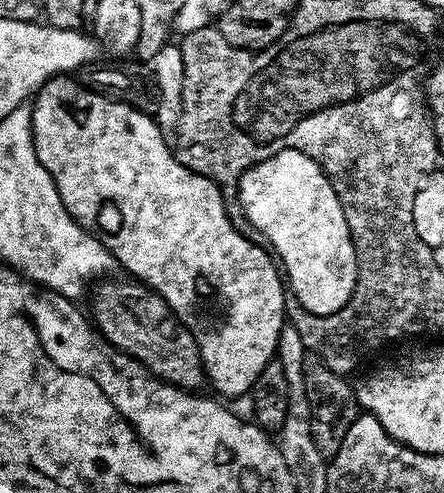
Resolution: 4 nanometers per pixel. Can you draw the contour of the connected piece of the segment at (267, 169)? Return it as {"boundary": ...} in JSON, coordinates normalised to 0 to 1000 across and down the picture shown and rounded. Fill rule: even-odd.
{"boundary":[[[644,300],[568,339],[556,339],[547,357],[541,359],[532,391],[536,391],[536,402],[556,446],[613,495],[615,501],[610,499],[610,505],[619,511],[637,544],[651,590],[662,604],[673,609],[676,621],[703,639],[725,639],[730,643],[766,631],[793,604],[800,572],[804,572],[804,519],[800,493],[793,489],[791,452],[777,440],[777,416],[761,402],[759,391],[752,389],[750,375],[743,373],[736,353],[721,341],[718,333],[676,304]]]}

